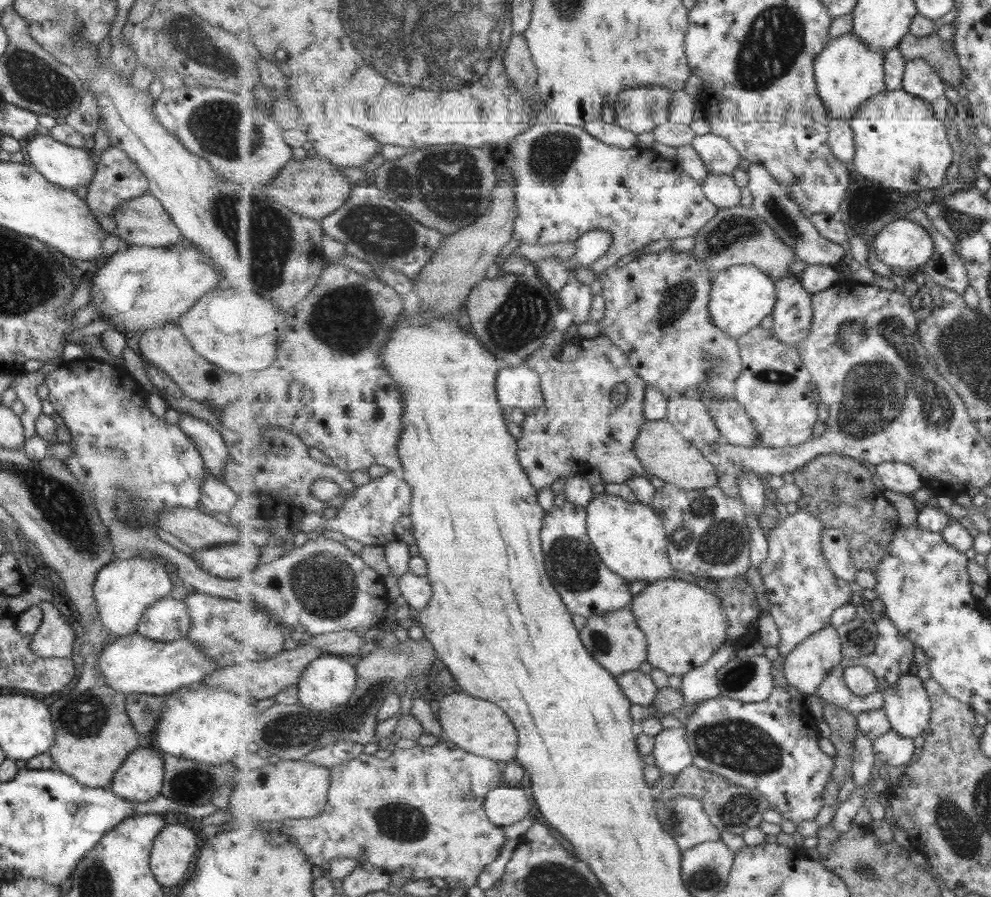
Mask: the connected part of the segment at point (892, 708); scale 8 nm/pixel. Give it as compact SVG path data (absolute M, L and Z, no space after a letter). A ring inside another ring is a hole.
M914 671L899 678L899 683L886 691L885 698L885 713L900 736L914 739L929 728L933 713L931 698L926 683Z

